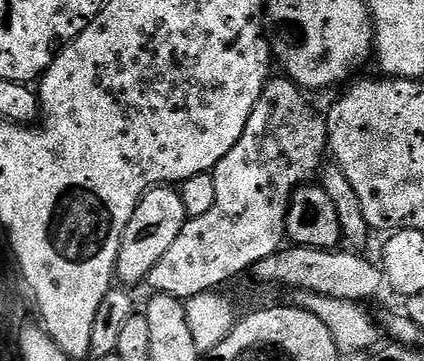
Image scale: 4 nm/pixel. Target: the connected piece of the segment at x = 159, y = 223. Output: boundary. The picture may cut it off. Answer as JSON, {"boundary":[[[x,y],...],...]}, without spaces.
{"boundary":[[[173,186],[152,188],[139,202],[135,214],[131,214],[131,222],[127,222],[127,230],[123,234],[123,242],[119,246],[116,279],[125,284],[137,284],[148,281],[149,272],[171,250],[175,238],[179,238],[179,230],[183,230],[187,217],[183,210],[180,191]]]}

